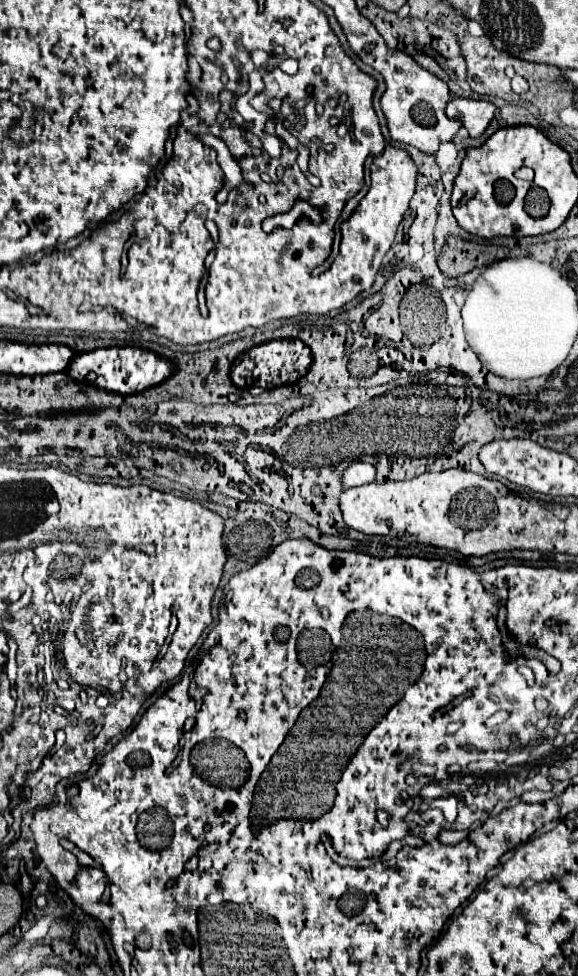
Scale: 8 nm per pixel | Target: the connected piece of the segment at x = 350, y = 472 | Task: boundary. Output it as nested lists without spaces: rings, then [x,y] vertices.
[[[354,461],[342,471],[340,481],[342,481],[342,489],[352,489],[352,487],[360,487],[366,483],[374,483],[376,481],[376,467],[372,463]]]

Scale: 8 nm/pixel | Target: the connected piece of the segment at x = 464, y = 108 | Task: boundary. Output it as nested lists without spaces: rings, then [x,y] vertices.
[[[450,99],[446,107],[446,115],[450,119],[458,119],[470,137],[480,137],[488,123],[492,121],[496,105],[490,101],[476,101],[476,99]]]

